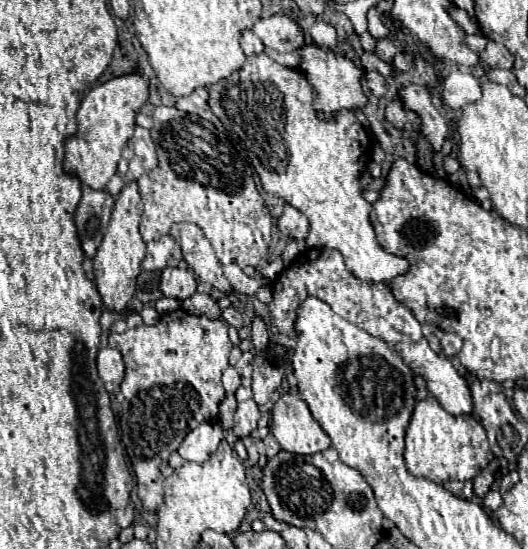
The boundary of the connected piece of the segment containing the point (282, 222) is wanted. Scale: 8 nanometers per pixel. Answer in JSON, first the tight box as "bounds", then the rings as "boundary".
{"bounds":[277,204,309,240],"boundary":[[[285,204],[283,206],[283,214],[277,220],[277,228],[287,238],[305,240],[307,234],[309,234],[309,220],[299,210],[295,210],[293,206]]]}

